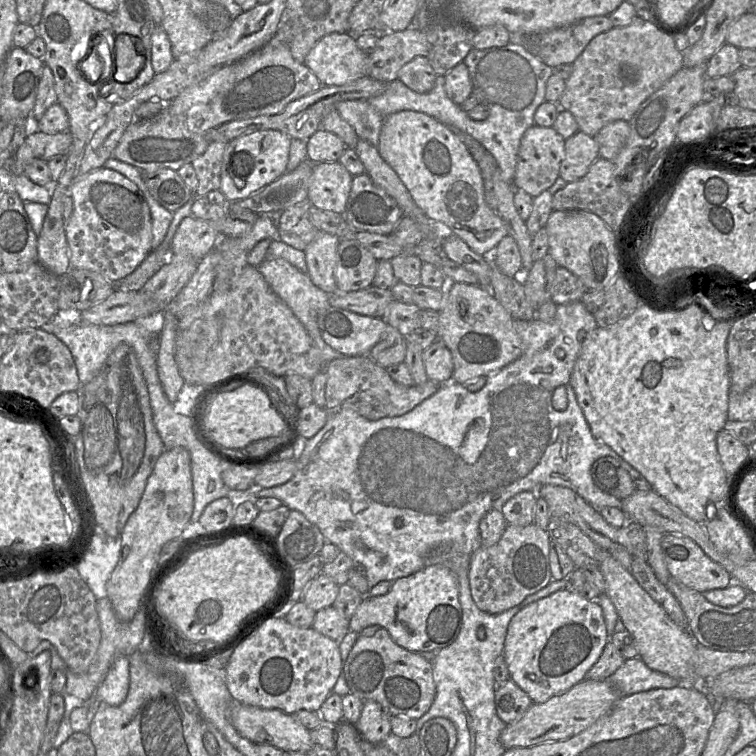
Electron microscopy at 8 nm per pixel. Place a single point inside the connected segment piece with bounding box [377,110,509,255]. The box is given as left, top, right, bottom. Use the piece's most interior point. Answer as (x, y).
(444, 180)

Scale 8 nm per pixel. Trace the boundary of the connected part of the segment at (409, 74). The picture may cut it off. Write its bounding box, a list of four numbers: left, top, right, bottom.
[397,56,437,93]

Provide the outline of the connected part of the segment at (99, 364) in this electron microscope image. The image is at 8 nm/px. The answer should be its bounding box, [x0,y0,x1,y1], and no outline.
[41,312,173,440]

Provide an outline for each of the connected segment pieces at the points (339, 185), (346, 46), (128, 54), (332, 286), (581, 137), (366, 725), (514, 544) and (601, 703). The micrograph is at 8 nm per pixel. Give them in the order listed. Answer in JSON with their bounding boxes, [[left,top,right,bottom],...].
[[308,161,353,214],[304,33,368,86],[109,34,144,84],[304,232,340,294],[559,131,599,183],[357,701,391,744],[469,523,552,614],[499,679,620,750]]

